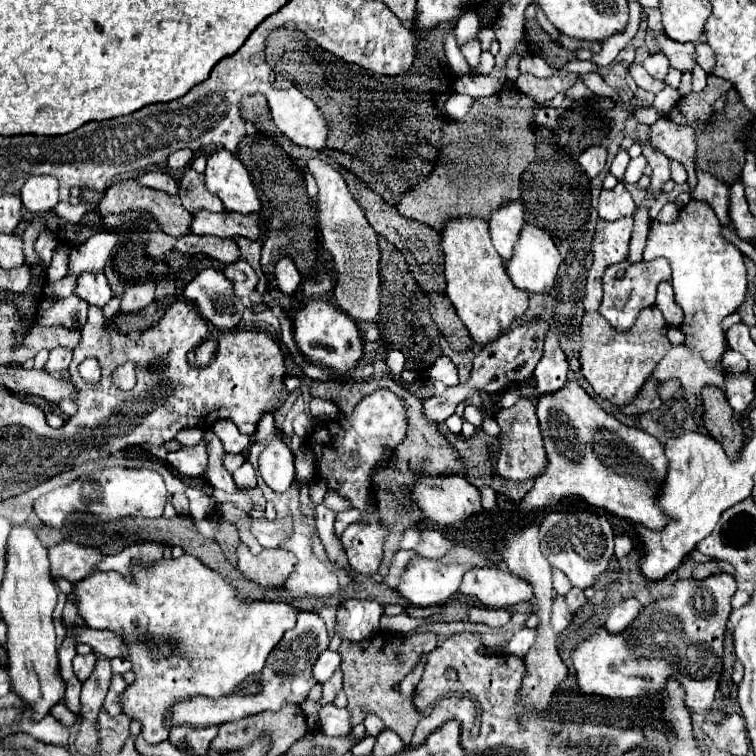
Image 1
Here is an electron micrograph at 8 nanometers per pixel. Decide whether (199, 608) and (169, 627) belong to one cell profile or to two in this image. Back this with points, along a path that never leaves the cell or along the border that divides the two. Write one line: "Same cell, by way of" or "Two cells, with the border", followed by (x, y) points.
Same cell, by way of (179, 613)

